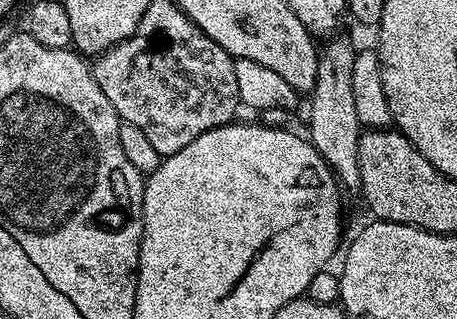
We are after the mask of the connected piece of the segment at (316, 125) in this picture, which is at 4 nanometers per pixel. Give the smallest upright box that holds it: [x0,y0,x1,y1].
[306,35,362,190]

